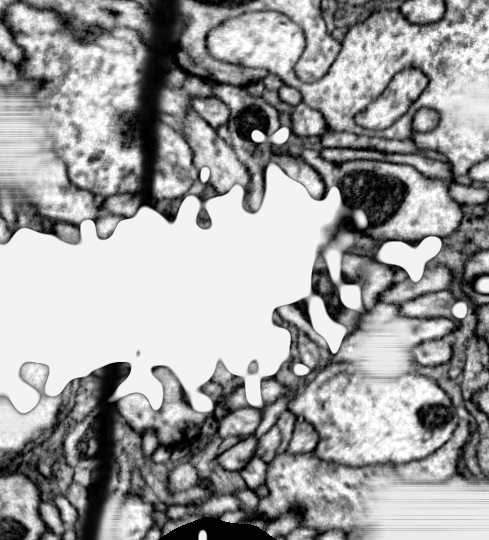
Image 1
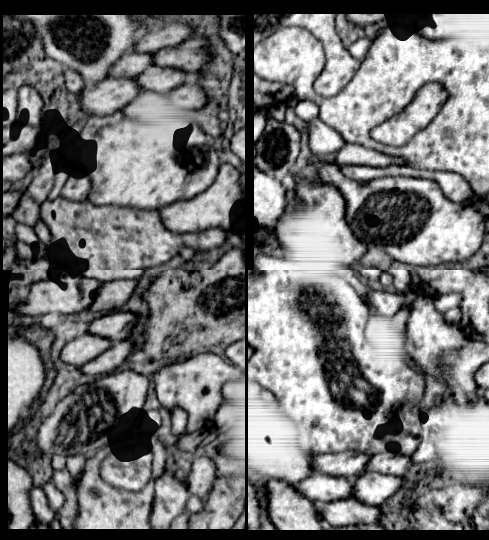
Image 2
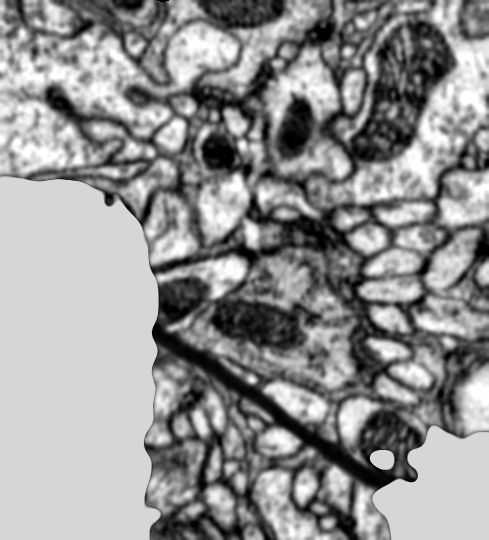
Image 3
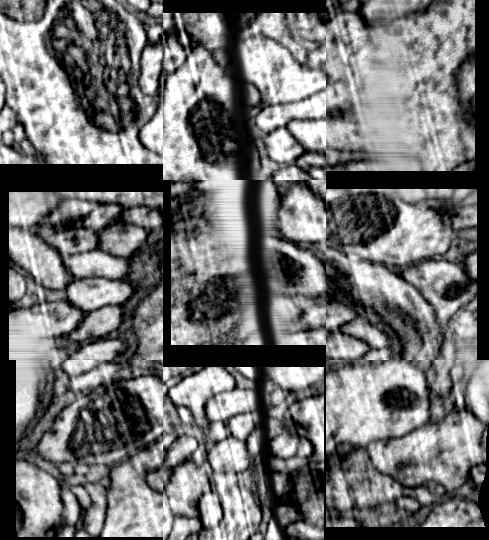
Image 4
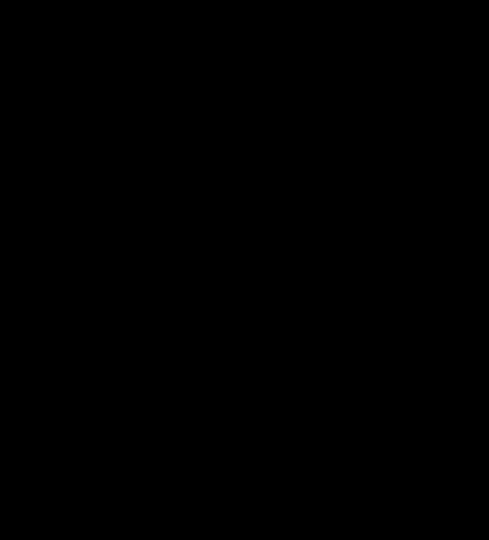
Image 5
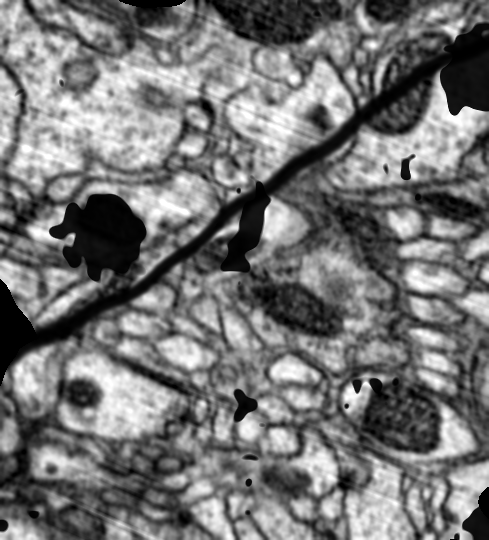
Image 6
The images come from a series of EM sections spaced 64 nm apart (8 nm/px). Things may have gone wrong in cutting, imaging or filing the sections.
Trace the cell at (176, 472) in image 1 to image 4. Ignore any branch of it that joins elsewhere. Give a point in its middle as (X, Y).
(211, 506)

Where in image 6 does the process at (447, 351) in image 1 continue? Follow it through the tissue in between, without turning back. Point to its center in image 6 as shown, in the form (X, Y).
(102, 332)

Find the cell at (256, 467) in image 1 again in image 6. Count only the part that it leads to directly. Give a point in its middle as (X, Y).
(222, 424)

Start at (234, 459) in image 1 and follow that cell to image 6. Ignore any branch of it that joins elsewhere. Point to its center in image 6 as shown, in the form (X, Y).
(283, 441)

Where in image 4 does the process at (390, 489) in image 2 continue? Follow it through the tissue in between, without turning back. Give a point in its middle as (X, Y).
(123, 240)

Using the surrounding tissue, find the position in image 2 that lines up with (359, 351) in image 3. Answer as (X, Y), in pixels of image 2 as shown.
(129, 328)

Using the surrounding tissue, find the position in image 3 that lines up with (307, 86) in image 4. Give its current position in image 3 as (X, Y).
(152, 76)

